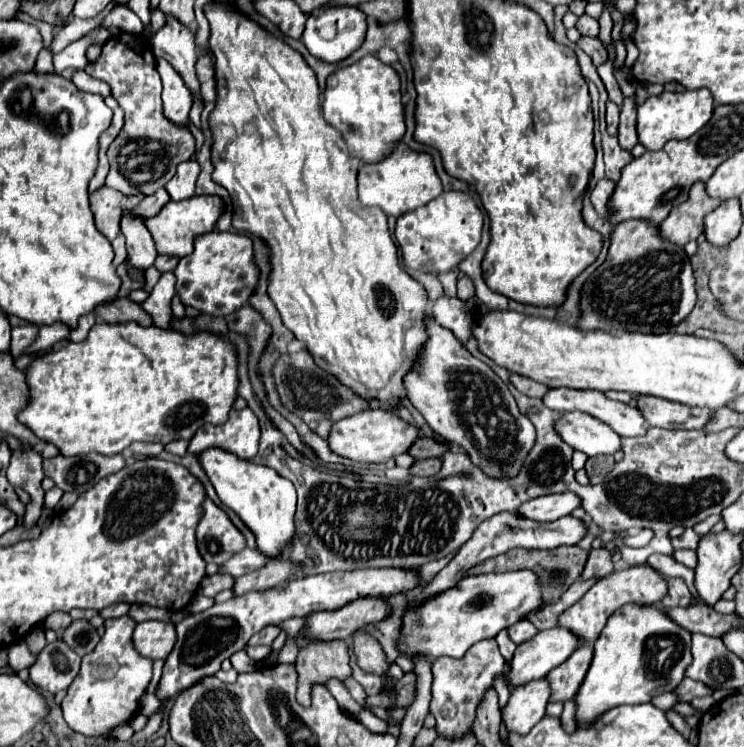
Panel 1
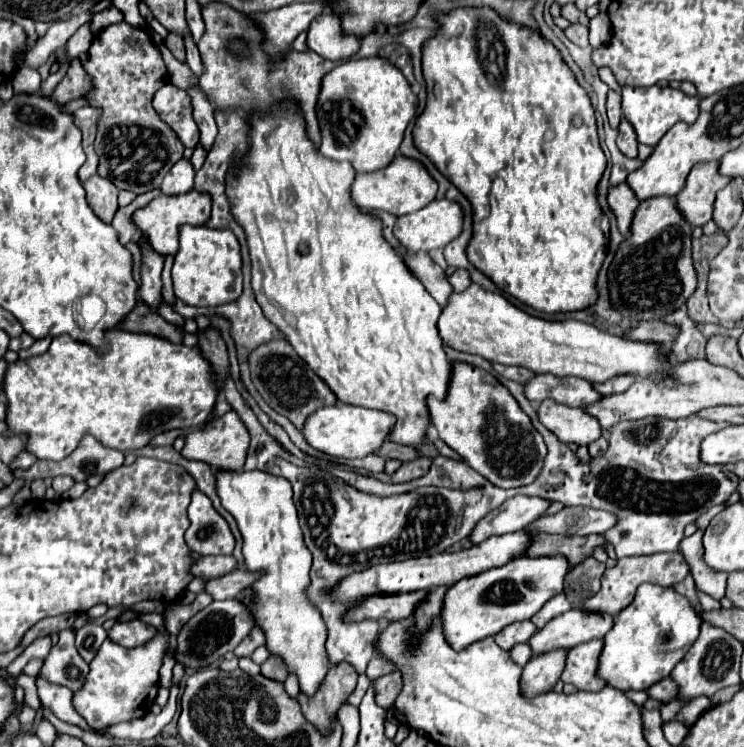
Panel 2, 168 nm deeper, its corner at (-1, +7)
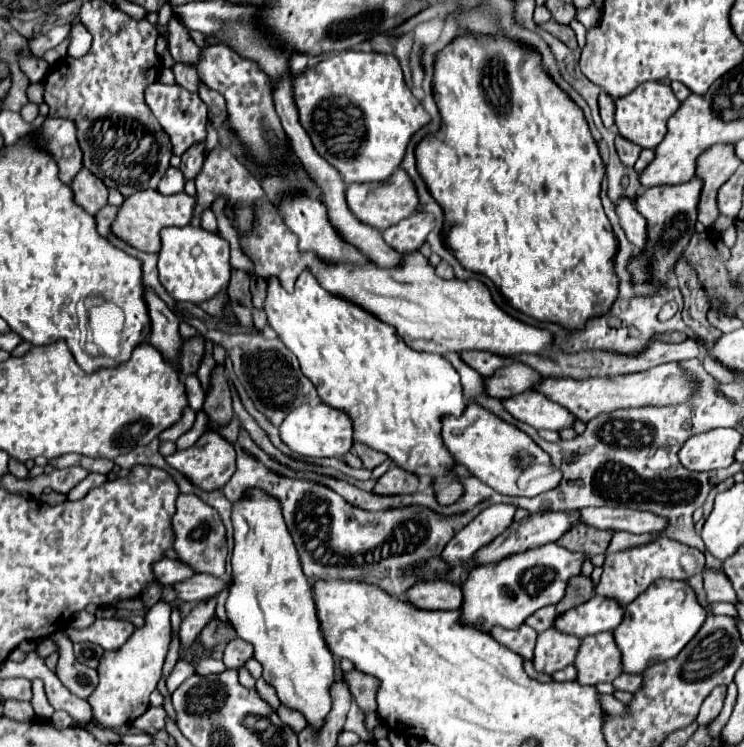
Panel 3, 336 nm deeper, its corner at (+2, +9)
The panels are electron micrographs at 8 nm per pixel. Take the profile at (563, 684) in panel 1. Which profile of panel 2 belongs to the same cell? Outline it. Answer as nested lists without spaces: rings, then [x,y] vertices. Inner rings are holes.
[[[590,640],[568,650],[566,668],[562,672],[564,684],[574,684],[578,690],[598,692],[604,688],[604,682],[596,678],[598,656],[602,652],[602,640]]]

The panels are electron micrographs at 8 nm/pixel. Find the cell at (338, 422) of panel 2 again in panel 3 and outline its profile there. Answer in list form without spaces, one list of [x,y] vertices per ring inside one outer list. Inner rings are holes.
[[[301,404],[293,408],[279,426],[281,440],[297,454],[309,458],[341,458],[351,452],[353,424],[345,412],[339,412],[327,404]]]

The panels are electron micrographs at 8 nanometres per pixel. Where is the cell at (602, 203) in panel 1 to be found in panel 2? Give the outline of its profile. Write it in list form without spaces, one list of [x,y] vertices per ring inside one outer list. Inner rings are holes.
[[[626,182],[618,184],[618,186],[610,186],[608,188],[608,206],[614,212],[616,220],[618,220],[618,230],[622,232],[622,236],[630,234],[630,222],[632,222],[632,214],[636,210],[636,206],[640,204],[638,198],[634,196],[634,192],[630,190],[630,186]]]

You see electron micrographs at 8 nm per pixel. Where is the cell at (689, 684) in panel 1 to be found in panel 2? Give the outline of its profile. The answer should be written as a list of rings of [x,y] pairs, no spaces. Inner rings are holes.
[[[664,678],[662,682],[654,684],[650,690],[646,690],[650,694],[650,698],[656,698],[656,700],[662,700],[662,702],[672,702],[678,698],[678,684],[672,680],[672,678]]]

